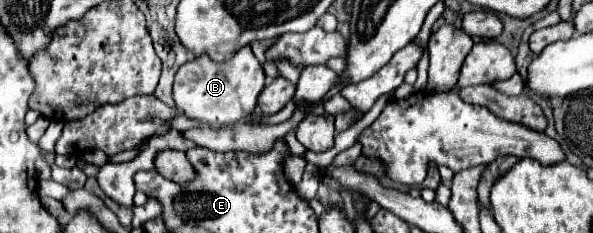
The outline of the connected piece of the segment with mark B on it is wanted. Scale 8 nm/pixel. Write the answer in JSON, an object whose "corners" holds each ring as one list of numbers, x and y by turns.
{"corners":[[243,46,229,62,213,62,207,54,201,54,201,58,185,62,177,70,173,98,177,108,183,110,185,116,205,124,223,126,235,124,253,114,263,86,265,86,263,66,255,58,253,50,249,46]]}

